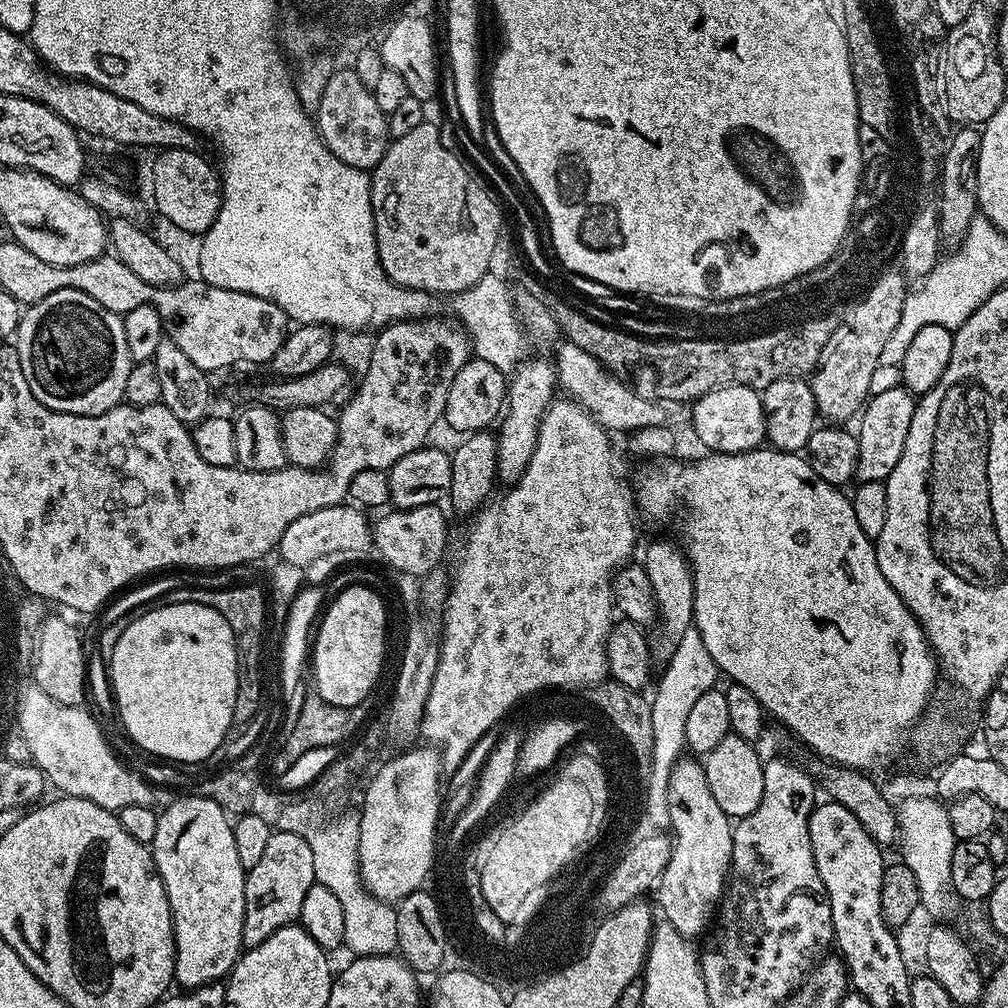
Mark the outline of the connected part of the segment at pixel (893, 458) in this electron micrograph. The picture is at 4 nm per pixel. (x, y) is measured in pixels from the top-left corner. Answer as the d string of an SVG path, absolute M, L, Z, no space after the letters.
M903 386L884 388L878 392L869 399L859 417L860 458L856 467L856 480L860 482L887 481L888 475L892 473L894 466L898 466L898 460L902 458L910 424L918 411L917 397Z

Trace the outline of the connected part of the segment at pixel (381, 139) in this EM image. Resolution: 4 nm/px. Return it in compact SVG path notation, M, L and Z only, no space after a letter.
M337 67L323 91L321 104L315 110L314 123L316 131L324 140L324 144L342 162L355 168L371 170L382 162L386 154L390 137L388 135L388 116L374 102L371 88L358 78L355 67Z

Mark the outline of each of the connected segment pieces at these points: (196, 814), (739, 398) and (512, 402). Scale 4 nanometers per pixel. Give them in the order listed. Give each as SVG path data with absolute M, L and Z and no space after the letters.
M197 794L184 796L181 800L176 800L165 812L158 815L158 831L154 834L154 842L150 846L152 860L156 863L156 872L162 878L166 886L166 898L170 902L172 911L172 925L174 926L174 942L176 943L176 975L174 977L177 985L181 984L181 989L191 990L201 988L203 984L215 984L223 981L231 973L233 966L242 955L244 948L244 935L242 926L244 925L244 915L246 914L246 882L244 881L246 870L238 858L238 846L234 846L234 834L232 833L233 821L229 814L224 812L222 806L206 797Z
M741 384L722 386L706 393L691 405L692 428L696 436L708 447L712 454L725 452L753 452L765 443L768 434L768 421L764 414L764 401L755 388Z
M528 358L516 368L508 385L506 411L499 421L500 432L498 431L496 436L498 442L496 474L501 485L503 483L504 486L516 484L522 478L524 471L527 470L530 458L534 454L534 446L538 442L540 423L548 407L552 405L557 392L556 365L551 359L534 360L534 358Z

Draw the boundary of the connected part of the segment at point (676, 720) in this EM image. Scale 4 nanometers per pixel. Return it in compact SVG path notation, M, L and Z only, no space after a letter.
M689 630L682 634L682 638L671 659L666 662L664 674L660 678L660 685L656 688L656 697L651 697L652 717L654 718L654 746L652 752L656 756L655 764L659 769L671 769L676 761L681 759L685 751L685 734L687 719L694 702L715 689L718 682L718 669L714 658L710 656L706 642L699 632Z

